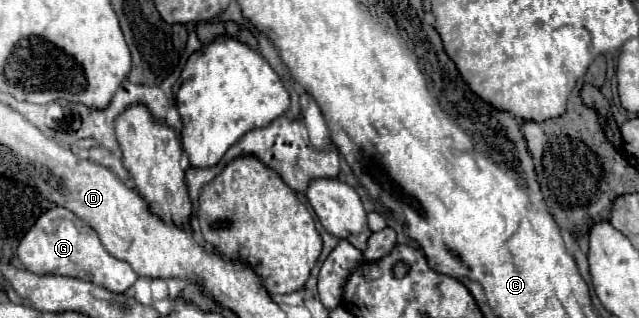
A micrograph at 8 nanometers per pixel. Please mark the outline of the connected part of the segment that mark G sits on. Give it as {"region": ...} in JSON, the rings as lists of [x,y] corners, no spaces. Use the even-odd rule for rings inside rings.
{"region":[[[51,207],[39,217],[31,231],[21,239],[17,247],[17,257],[25,265],[25,269],[35,275],[77,277],[105,287],[113,293],[123,293],[137,281],[137,273],[131,269],[131,265],[111,257],[101,245],[95,229],[91,229],[85,221],[63,207]]]}

